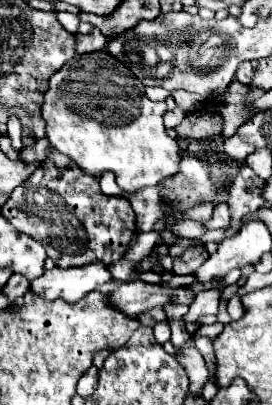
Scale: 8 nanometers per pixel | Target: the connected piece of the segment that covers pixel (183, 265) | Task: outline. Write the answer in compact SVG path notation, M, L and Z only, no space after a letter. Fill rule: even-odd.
M194 246L188 248L180 258L174 260L174 272L176 274L194 274L196 268L200 268L210 254L206 252L204 246Z

